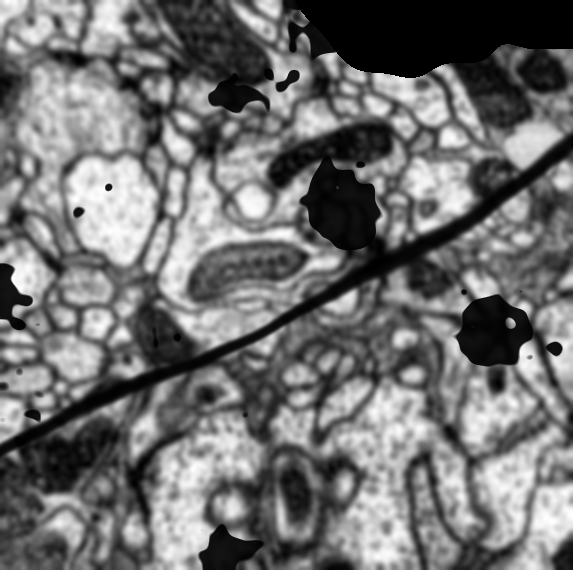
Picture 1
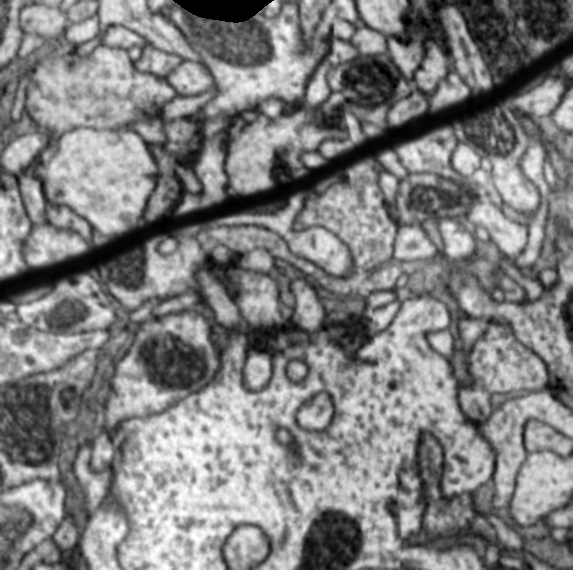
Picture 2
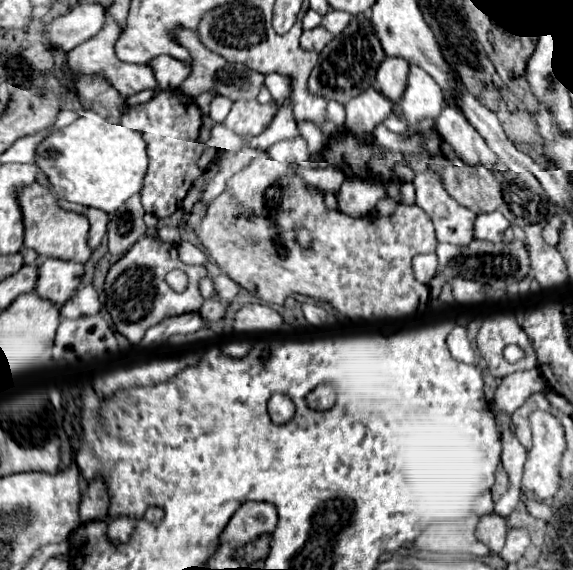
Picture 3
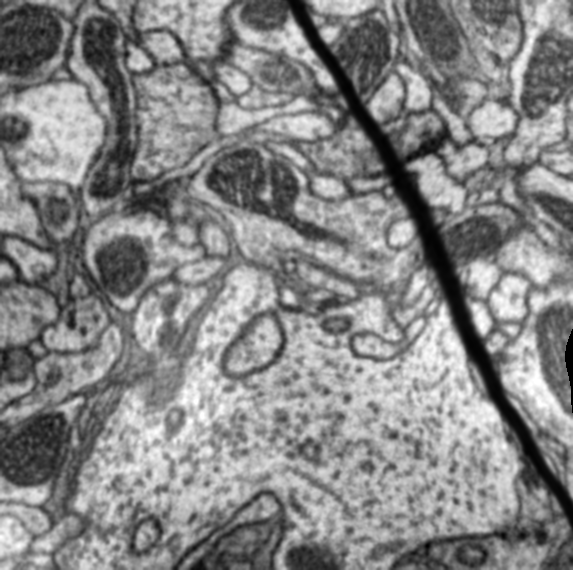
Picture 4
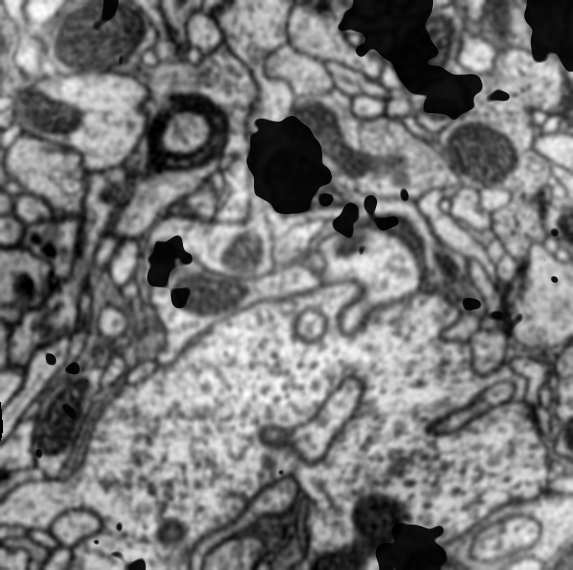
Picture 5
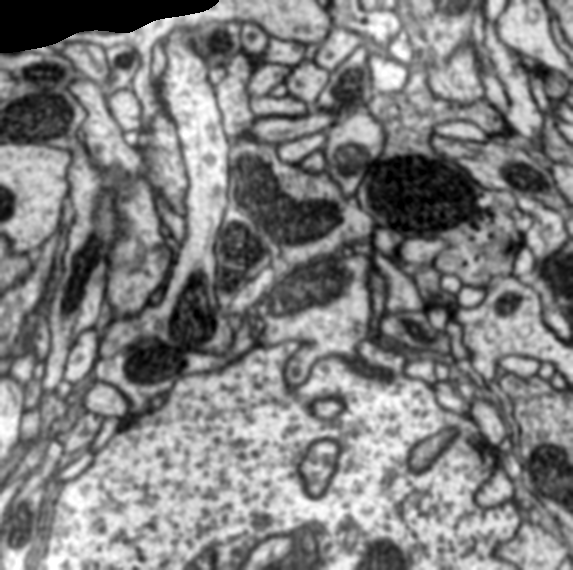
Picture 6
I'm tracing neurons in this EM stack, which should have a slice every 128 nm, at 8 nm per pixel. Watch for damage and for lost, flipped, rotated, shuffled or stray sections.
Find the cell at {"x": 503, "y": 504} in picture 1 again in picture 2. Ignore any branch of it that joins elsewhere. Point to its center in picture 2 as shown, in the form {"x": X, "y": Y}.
{"x": 505, "y": 430}

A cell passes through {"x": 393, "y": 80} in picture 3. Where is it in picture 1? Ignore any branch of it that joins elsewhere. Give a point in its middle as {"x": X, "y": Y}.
{"x": 425, "y": 96}

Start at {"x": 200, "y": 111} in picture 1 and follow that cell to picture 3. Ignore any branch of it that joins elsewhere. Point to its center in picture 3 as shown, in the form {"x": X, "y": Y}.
{"x": 170, "y": 74}

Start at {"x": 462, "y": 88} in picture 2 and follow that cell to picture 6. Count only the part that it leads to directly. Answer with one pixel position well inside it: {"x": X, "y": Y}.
{"x": 388, "y": 75}

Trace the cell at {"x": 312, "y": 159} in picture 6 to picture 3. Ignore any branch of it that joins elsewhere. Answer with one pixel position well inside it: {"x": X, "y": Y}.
{"x": 361, "y": 115}

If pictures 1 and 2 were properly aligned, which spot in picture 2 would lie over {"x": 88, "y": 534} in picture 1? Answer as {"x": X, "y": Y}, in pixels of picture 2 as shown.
{"x": 66, "y": 507}

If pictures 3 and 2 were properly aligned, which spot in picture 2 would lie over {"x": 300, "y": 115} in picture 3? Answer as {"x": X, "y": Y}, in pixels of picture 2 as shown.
{"x": 319, "y": 144}

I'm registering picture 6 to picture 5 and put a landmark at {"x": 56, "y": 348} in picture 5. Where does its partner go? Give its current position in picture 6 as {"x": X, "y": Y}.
{"x": 9, "y": 436}

